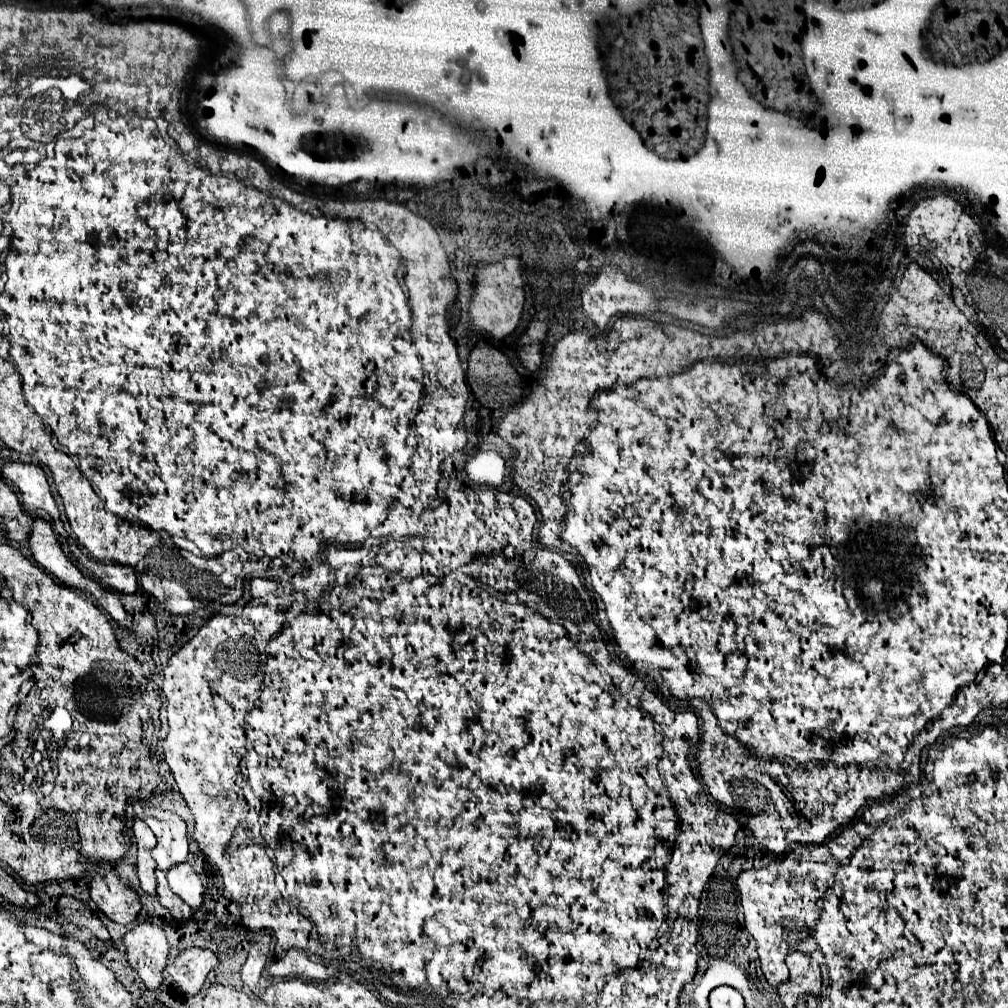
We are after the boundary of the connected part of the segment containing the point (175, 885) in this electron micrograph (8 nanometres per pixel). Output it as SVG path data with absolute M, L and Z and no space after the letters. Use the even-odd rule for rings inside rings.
M189 863L173 865L173 869L167 871L167 881L169 881L171 889L187 901L187 905L191 905L193 909L201 907L201 903L203 903L203 885L201 885L197 873L191 869Z

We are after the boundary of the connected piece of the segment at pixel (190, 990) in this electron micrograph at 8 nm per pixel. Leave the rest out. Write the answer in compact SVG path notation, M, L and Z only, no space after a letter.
M187 949L175 957L175 961L167 967L175 985L185 995L197 995L207 975L217 967L217 955L209 949Z

